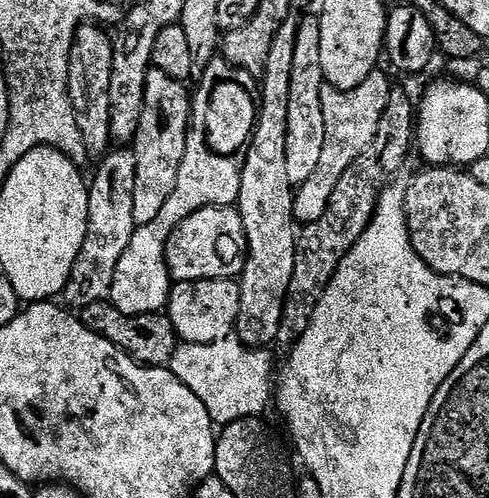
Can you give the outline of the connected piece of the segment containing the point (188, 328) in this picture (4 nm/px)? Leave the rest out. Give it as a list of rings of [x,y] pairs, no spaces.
[[[181,280],[172,287],[165,312],[171,317],[182,343],[208,344],[236,331],[240,302],[241,294],[235,280]]]

